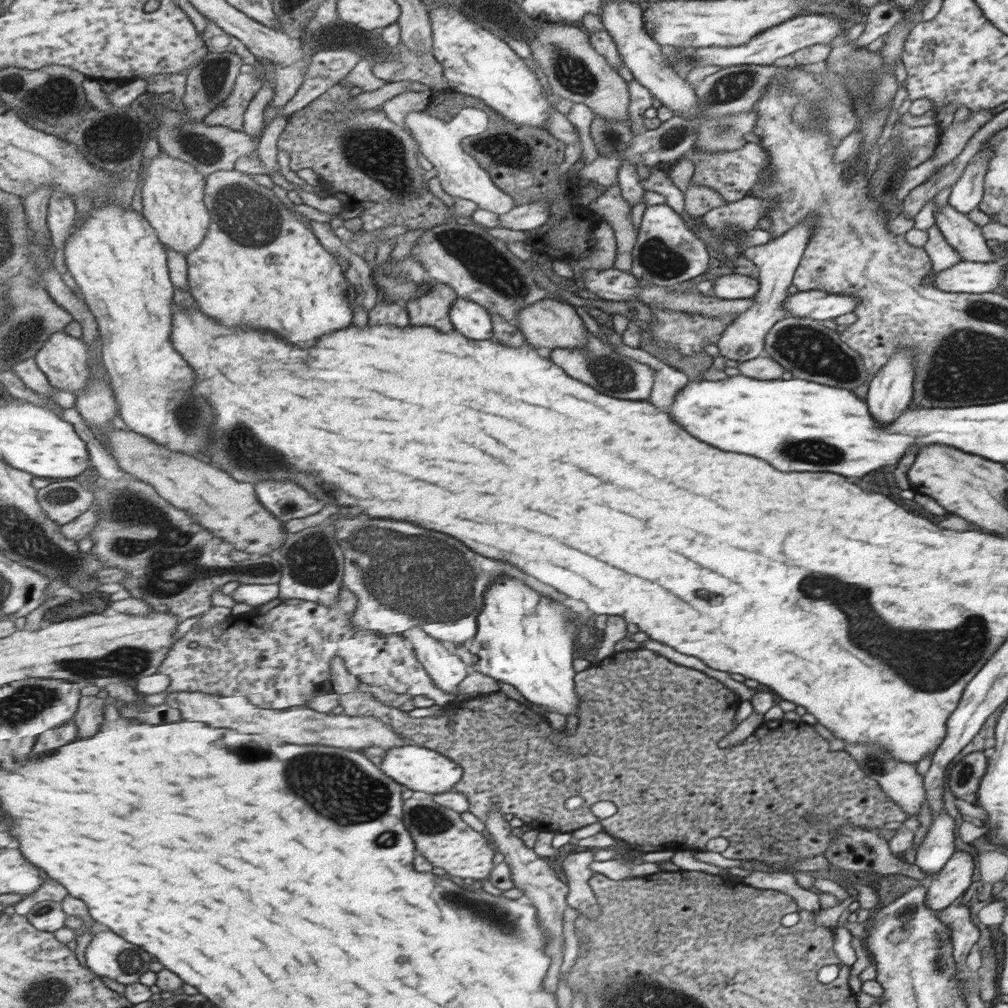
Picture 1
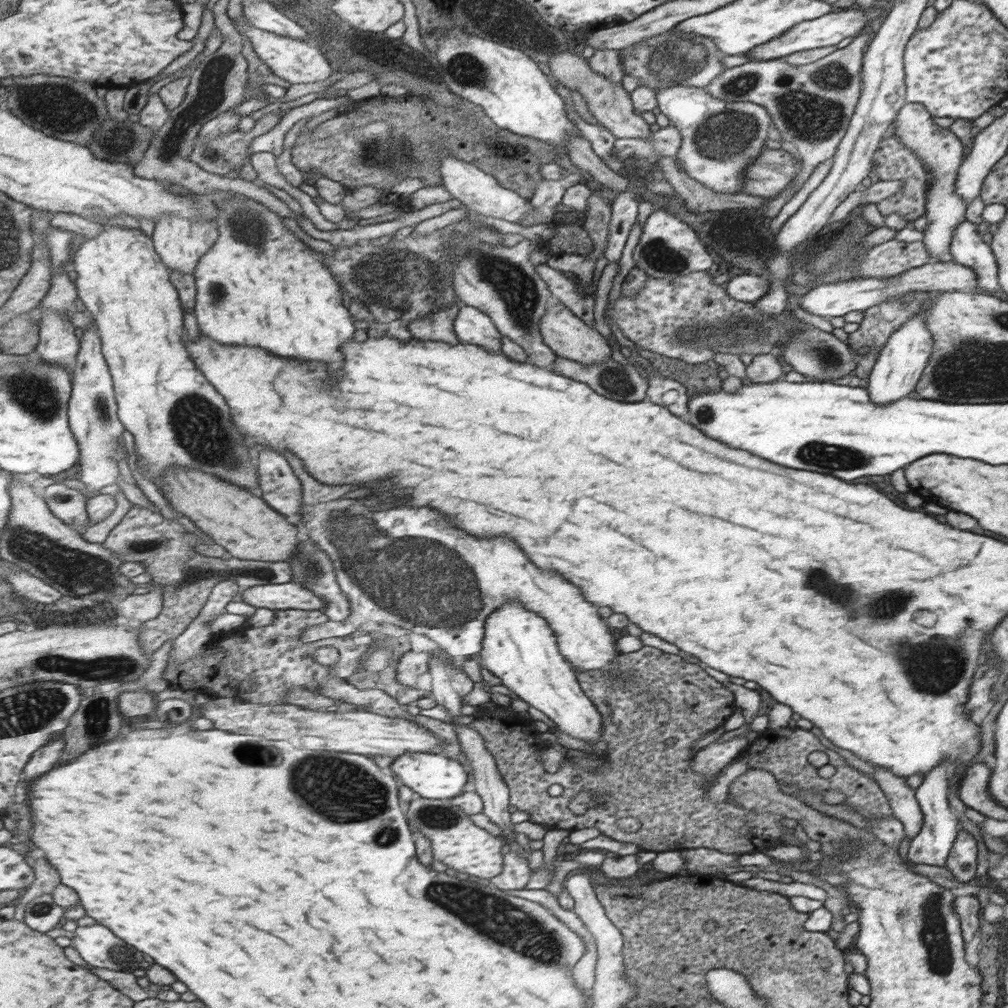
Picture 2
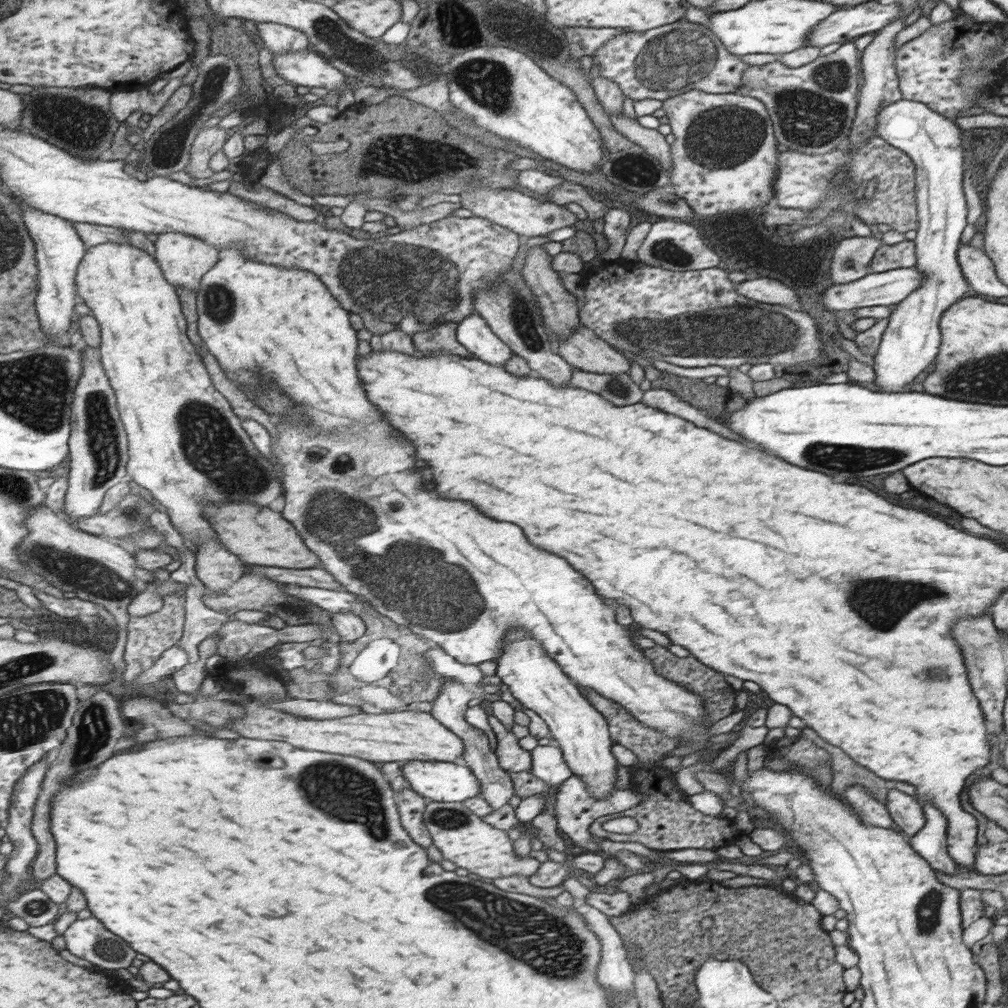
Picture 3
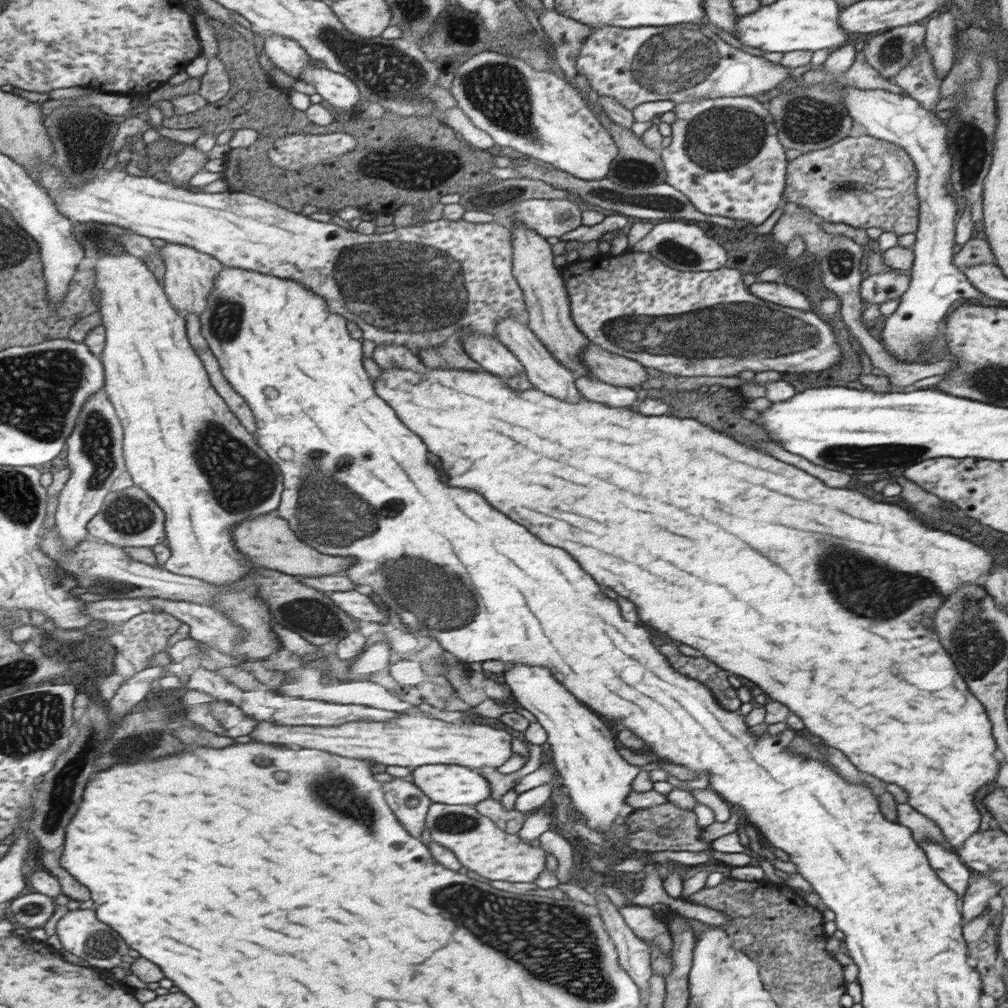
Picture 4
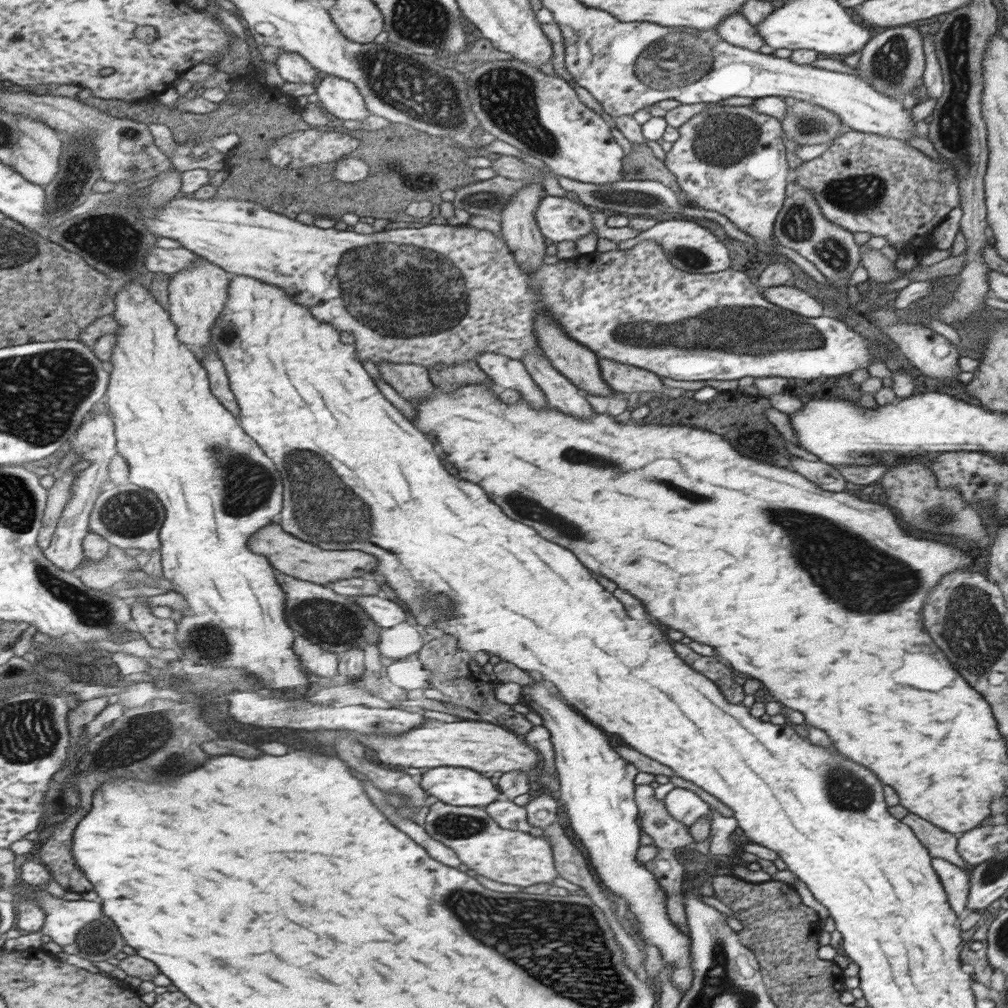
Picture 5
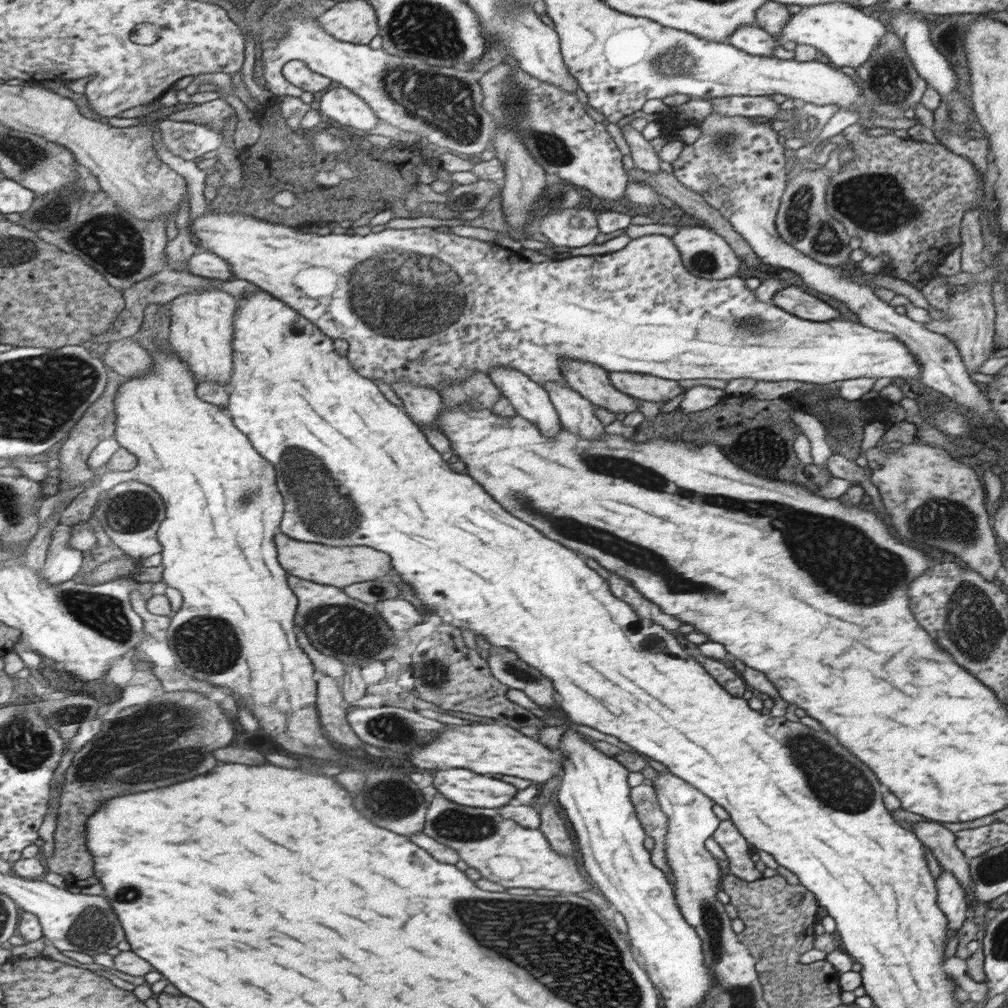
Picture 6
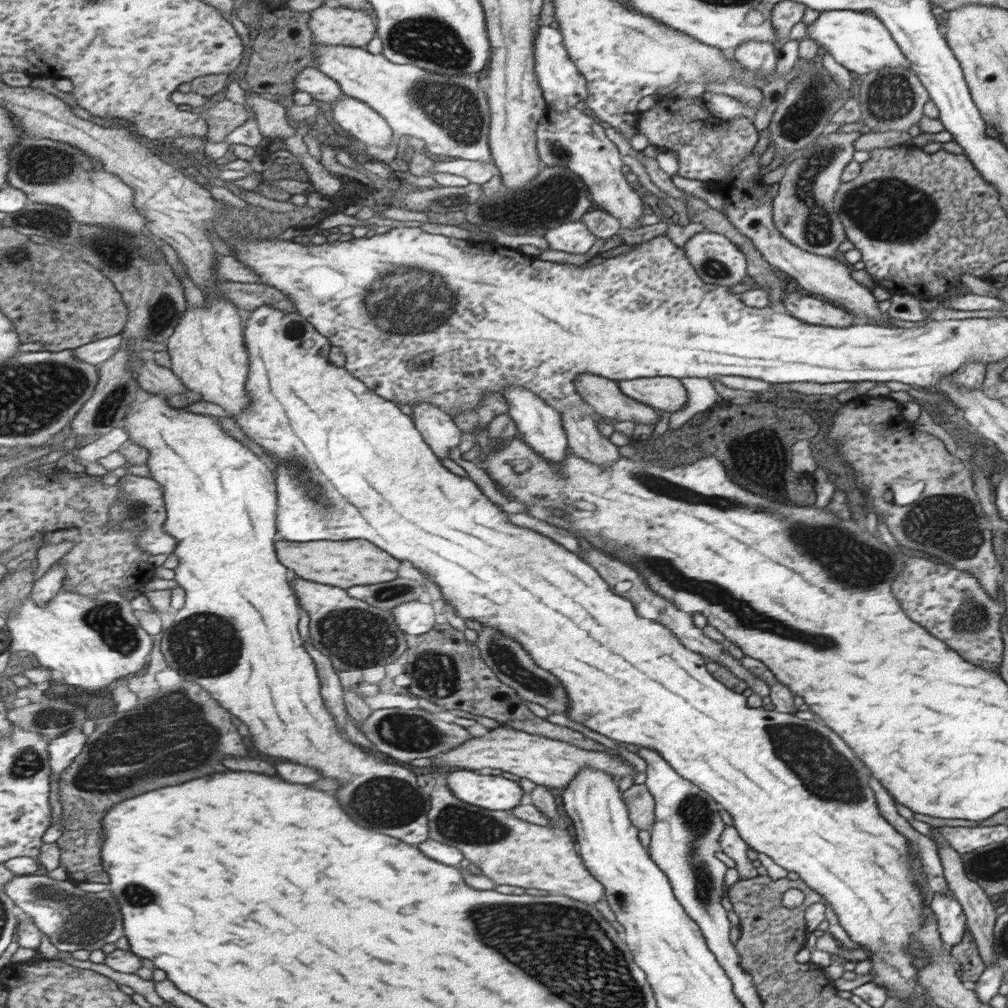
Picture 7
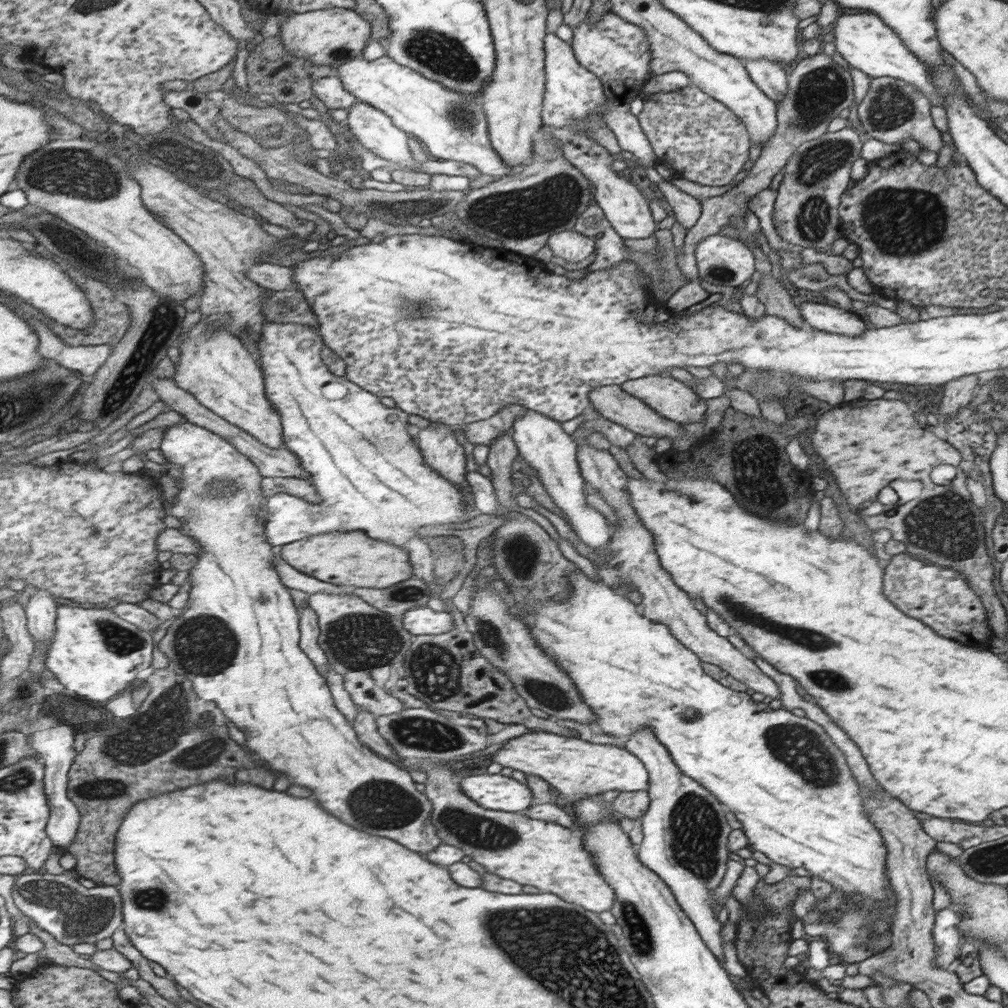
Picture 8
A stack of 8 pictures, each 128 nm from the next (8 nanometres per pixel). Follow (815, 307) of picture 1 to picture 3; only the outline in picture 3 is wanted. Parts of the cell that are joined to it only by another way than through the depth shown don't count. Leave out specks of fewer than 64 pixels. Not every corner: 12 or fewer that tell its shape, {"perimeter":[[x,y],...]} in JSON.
{"perimeter":[[916,266],[822,293],[828,310],[895,306],[925,282]]}

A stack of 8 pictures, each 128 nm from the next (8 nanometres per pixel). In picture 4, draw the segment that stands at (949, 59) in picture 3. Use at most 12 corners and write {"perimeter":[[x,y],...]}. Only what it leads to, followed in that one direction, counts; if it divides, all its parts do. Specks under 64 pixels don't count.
{"perimeter":[[925,46],[893,82],[926,109],[941,100],[941,80]]}

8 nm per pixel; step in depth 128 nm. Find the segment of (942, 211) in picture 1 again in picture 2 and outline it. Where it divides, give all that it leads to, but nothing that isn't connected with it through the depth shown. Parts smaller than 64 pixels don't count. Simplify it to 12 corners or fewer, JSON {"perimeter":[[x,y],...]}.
{"perimeter":[[963,220],[950,254],[977,272],[979,287],[1000,290],[997,258],[977,224]]}

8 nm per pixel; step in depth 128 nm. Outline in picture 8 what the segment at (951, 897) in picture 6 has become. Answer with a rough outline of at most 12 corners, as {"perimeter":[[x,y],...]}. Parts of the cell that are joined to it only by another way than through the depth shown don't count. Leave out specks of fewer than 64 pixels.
{"perimeter":[[951,908],[936,912],[935,963],[943,969],[956,960],[961,916]]}

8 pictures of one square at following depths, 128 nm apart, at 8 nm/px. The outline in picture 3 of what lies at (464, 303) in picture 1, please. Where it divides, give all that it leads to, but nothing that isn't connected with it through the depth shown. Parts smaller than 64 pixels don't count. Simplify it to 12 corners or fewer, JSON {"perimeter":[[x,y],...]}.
{"perimeter":[[478,313],[457,324],[457,339],[474,357],[504,366],[512,349]]}

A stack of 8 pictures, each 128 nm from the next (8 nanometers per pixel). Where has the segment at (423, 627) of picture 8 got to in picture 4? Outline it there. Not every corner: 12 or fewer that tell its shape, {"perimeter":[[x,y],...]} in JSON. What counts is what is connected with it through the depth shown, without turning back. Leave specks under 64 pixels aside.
{"perimeter":[[356,589],[331,592],[358,620],[383,624],[387,613]]}

